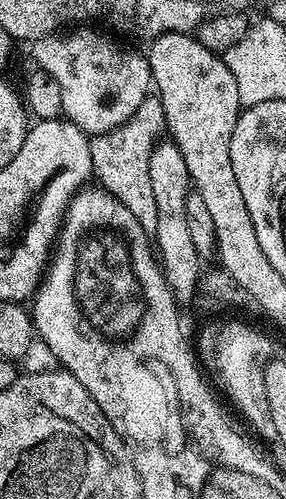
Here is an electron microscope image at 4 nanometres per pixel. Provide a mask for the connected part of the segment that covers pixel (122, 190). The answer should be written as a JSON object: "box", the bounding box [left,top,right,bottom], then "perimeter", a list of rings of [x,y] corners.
{"box":[88,92,165,236],"perimeter":[[[149,92],[126,124],[95,135],[88,144],[95,181],[100,181],[97,183],[103,189],[126,204],[126,208],[134,212],[134,220],[138,220],[150,236],[155,235],[158,228],[158,207],[154,204],[154,188],[150,184],[150,156],[165,130],[162,100],[159,93]]]}

